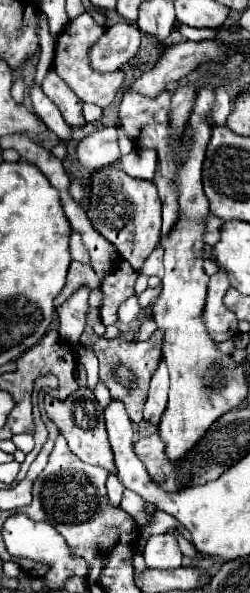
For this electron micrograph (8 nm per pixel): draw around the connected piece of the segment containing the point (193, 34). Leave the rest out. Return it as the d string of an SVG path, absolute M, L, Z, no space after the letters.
M182 23L178 26L177 31L187 40L191 41L214 40L216 38L216 33L213 29L192 28Z

